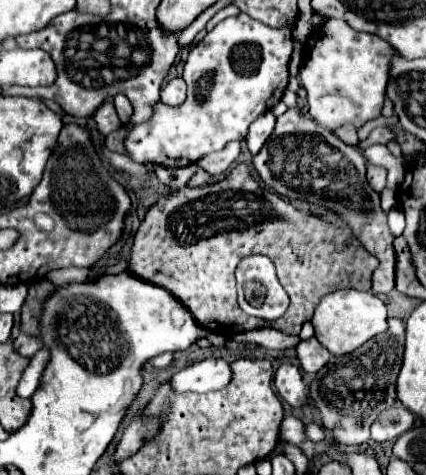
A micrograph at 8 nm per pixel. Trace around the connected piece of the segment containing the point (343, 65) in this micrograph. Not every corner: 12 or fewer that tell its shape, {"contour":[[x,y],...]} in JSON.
{"contour":[[344,20],[316,28],[300,82],[312,120],[360,128],[398,52]]}

